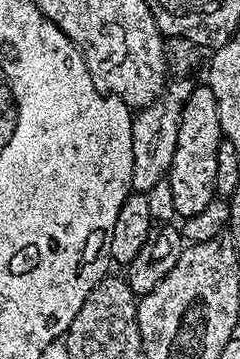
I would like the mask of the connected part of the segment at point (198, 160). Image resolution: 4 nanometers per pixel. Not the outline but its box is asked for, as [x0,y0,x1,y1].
[168,85,224,216]

